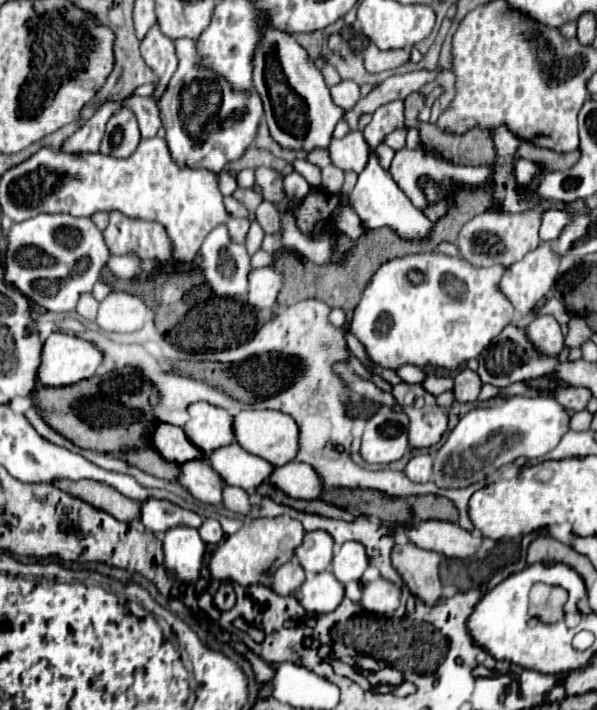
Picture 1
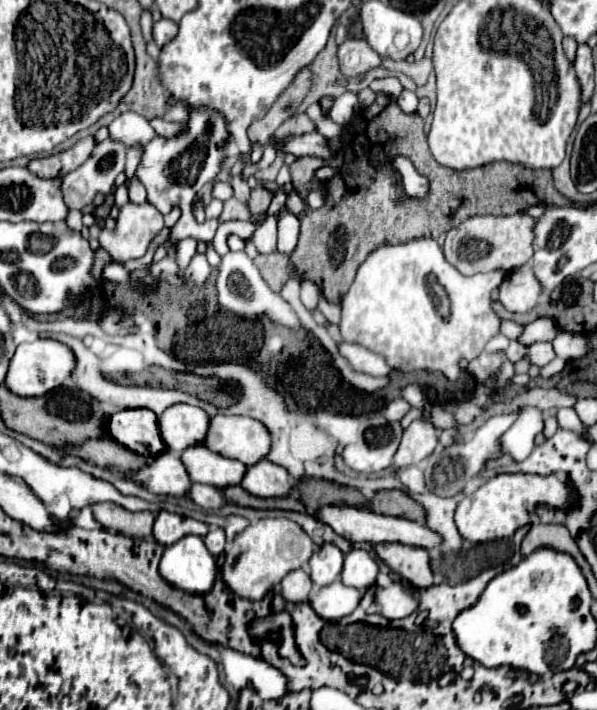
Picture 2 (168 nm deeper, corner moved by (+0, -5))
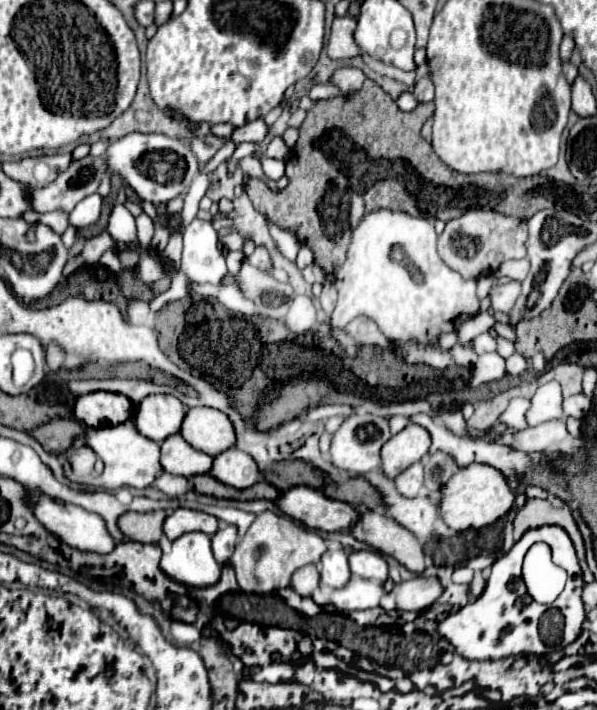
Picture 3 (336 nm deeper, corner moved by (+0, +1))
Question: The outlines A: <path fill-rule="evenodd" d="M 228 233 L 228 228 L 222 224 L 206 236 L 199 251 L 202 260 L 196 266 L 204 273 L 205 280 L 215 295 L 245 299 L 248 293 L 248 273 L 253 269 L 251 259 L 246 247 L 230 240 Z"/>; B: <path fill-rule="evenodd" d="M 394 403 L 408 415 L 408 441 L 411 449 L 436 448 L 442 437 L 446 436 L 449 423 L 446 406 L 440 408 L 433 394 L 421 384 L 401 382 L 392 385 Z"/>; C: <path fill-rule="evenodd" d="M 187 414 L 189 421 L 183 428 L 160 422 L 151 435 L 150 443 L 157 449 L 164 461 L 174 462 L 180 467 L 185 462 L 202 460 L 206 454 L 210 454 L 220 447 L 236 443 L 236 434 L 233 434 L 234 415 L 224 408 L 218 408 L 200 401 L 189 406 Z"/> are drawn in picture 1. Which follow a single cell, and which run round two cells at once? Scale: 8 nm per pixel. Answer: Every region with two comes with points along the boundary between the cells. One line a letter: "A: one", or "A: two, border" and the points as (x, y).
A: one
B: one
C: two, border (183, 428), (185, 435), (205, 454)

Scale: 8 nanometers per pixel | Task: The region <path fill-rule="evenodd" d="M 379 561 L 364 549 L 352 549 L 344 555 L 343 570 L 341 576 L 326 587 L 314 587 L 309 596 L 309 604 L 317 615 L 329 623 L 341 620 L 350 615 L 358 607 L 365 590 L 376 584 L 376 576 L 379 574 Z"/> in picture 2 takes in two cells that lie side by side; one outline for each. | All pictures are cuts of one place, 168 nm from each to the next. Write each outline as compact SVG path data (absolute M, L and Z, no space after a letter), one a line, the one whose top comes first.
M352 549L344 555L341 581L349 587L366 590L376 584L379 561L364 549Z
M339 577L326 587L314 587L309 596L309 604L319 617L334 623L350 615L364 594L365 590L344 585Z

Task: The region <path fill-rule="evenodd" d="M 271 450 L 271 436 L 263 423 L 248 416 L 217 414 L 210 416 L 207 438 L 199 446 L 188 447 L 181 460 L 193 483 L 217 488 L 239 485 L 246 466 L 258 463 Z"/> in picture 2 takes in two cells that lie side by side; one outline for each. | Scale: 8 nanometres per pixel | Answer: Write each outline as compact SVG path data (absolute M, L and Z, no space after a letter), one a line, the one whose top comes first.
M217 414L210 416L203 445L213 453L252 465L271 450L271 436L268 428L256 419Z
M203 444L188 447L181 454L181 460L190 481L217 488L239 485L247 466L222 454L213 453Z

